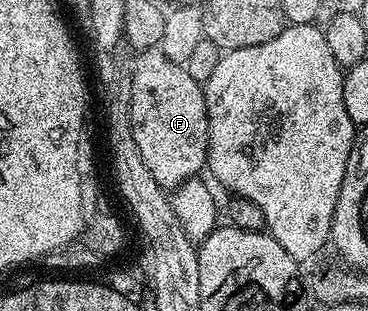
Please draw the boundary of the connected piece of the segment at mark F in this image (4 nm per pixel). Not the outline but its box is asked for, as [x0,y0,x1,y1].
[130,49,208,188]

